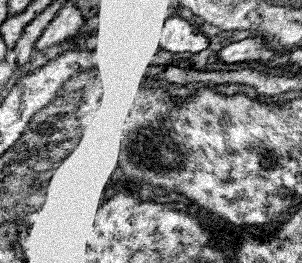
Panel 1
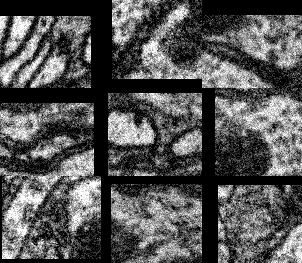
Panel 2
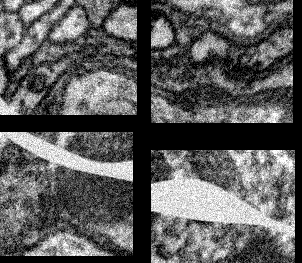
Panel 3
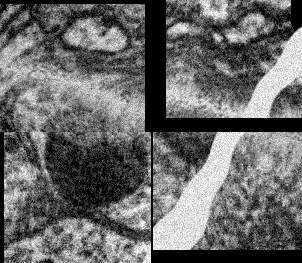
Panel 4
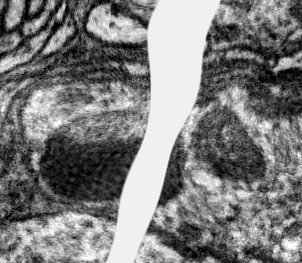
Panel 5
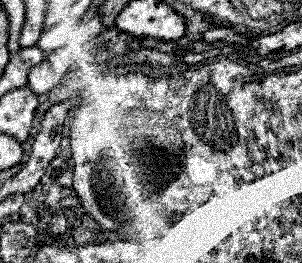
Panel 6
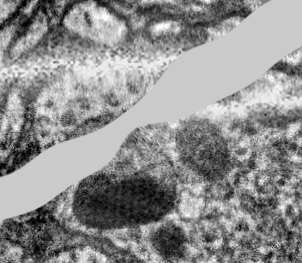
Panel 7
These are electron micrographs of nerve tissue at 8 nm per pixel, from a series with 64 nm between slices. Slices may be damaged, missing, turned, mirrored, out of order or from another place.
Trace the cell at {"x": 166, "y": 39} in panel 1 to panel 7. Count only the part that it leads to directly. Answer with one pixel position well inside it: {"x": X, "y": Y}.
{"x": 87, "y": 18}

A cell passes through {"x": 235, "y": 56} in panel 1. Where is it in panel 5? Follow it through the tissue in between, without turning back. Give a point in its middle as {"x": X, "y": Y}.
{"x": 236, "y": 54}

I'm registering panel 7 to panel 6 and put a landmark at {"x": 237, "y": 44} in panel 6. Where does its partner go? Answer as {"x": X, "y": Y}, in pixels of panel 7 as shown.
{"x": 180, "y": 39}

